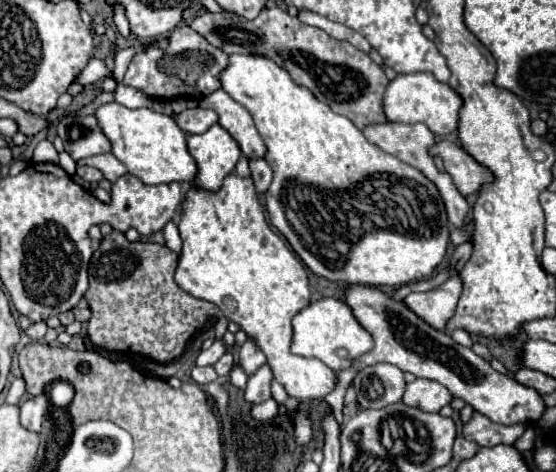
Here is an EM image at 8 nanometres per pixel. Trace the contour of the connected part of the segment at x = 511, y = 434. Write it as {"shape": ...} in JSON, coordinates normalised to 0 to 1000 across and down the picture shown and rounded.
{"shape":[[[851,875],[851,888],[833,905],[833,922],[854,934],[862,947],[890,947],[897,939],[923,943],[944,913],[944,900],[897,900],[865,875]]]}

